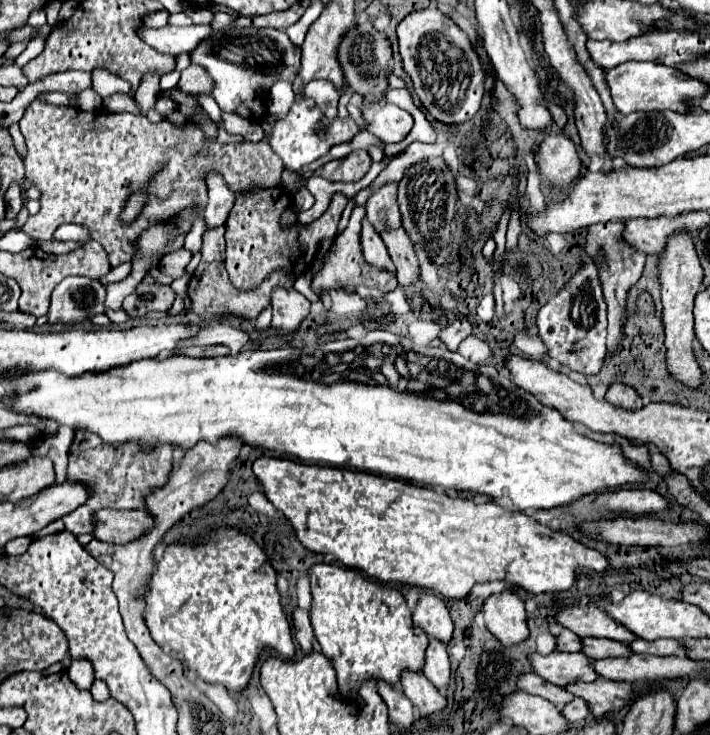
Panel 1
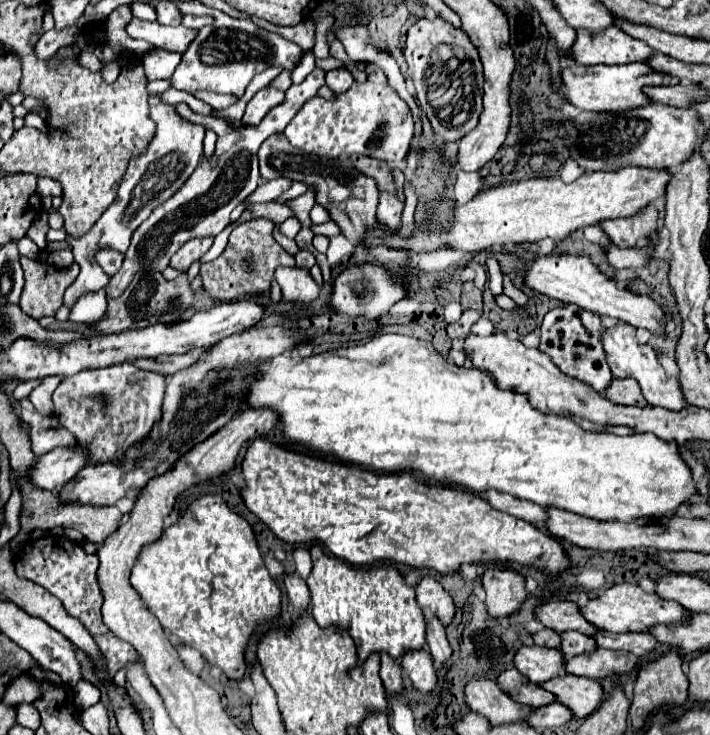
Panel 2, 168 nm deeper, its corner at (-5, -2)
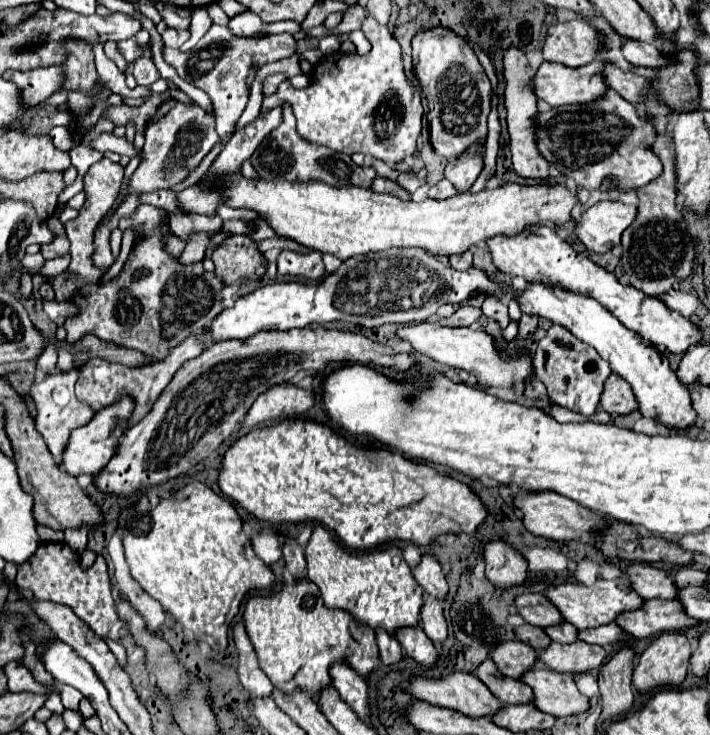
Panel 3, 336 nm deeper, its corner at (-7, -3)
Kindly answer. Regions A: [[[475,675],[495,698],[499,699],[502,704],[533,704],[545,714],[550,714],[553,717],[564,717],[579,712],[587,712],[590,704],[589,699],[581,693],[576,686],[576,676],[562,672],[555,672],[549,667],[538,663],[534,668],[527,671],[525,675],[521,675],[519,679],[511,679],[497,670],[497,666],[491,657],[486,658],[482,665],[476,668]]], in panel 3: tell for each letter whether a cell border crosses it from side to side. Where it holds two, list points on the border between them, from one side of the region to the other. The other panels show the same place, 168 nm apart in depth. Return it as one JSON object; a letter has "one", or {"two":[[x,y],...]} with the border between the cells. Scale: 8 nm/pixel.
{"A":{"two":[[517,679],[520,679],[532,690],[532,702]]}}

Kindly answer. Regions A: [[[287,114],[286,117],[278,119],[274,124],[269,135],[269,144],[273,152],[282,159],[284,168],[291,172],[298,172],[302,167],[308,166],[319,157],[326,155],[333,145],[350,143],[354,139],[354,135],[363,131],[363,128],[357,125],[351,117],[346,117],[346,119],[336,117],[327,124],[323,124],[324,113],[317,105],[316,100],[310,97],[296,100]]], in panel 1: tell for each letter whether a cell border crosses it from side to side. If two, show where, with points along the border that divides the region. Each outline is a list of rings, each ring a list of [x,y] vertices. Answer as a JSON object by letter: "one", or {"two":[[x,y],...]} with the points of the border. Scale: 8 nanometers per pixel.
{"A":"one"}

